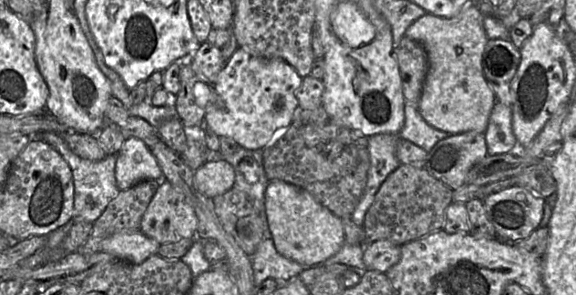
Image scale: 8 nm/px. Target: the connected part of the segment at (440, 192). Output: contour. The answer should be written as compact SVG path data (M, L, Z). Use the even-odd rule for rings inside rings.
M400 165L381 184L374 201L367 210L363 223L362 245L388 240L396 245L422 238L443 230L445 213L453 202L453 190L432 176L425 168Z

